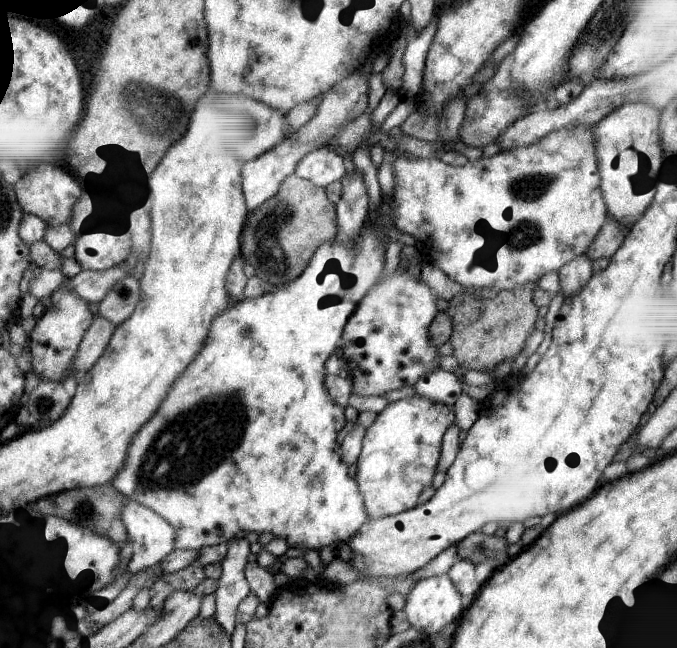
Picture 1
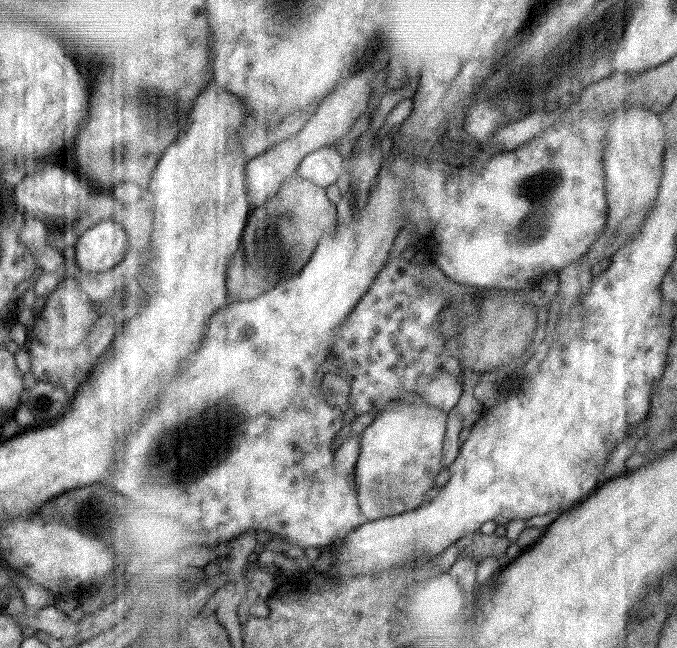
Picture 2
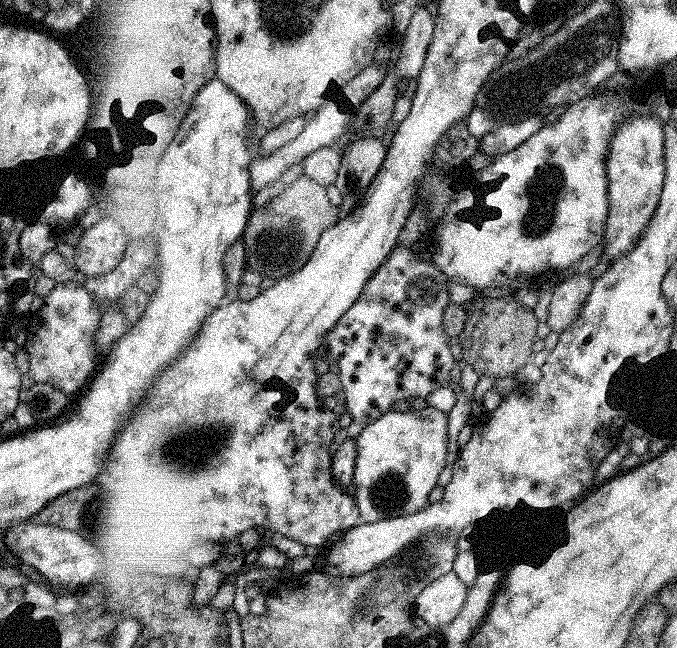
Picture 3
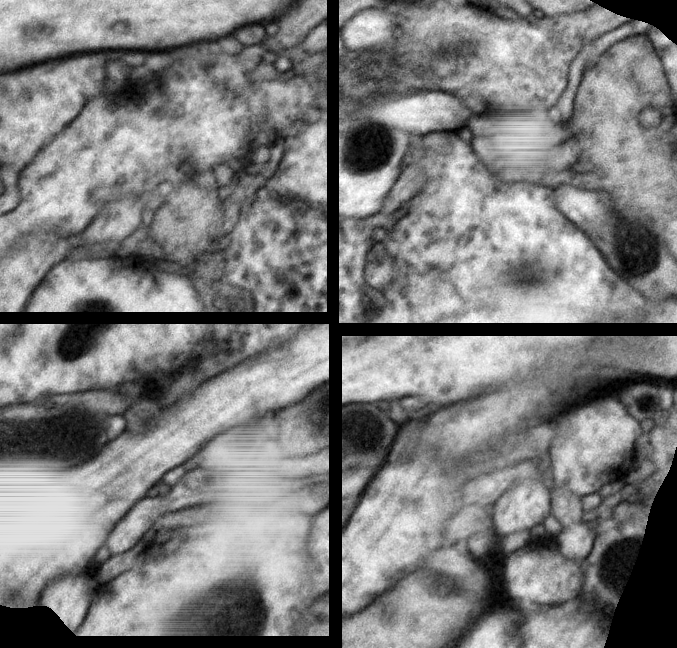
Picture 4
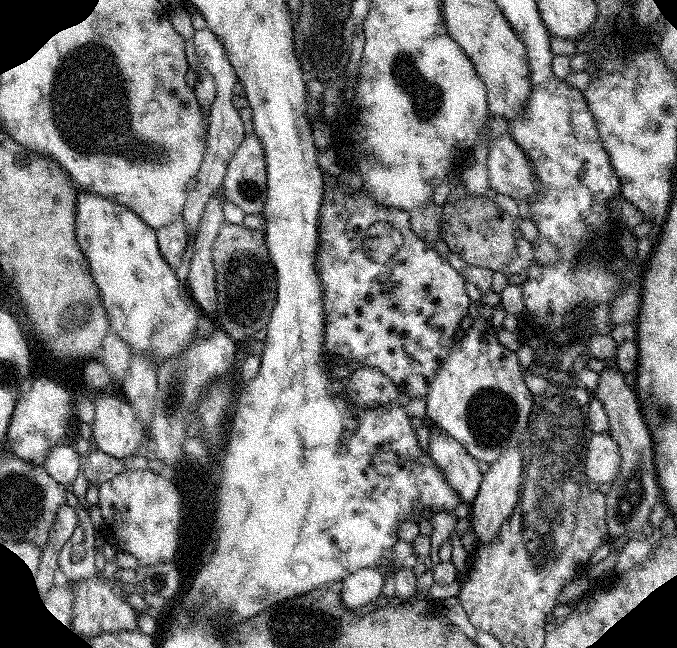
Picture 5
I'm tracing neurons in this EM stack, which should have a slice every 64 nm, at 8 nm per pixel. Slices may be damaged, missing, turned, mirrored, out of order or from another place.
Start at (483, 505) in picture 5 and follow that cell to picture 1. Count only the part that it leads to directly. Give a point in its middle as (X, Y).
(544, 437)

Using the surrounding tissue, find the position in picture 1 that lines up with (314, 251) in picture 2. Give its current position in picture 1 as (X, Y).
(314, 251)

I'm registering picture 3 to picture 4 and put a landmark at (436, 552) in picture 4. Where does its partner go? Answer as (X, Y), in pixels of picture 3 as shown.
(157, 173)

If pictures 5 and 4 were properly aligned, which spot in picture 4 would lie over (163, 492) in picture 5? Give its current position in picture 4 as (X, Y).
(564, 434)

